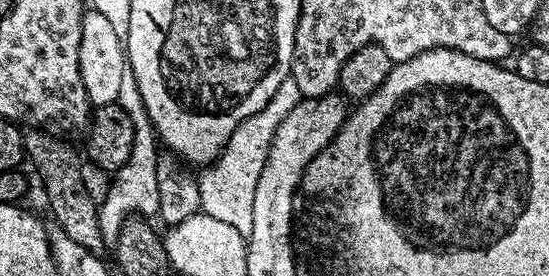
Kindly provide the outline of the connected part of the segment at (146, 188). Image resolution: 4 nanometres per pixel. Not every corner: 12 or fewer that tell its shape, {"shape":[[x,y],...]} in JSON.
{"shape":[[135,83],[115,104],[134,125],[129,158],[99,202],[103,244],[112,247],[131,215],[158,207],[156,132]]}

